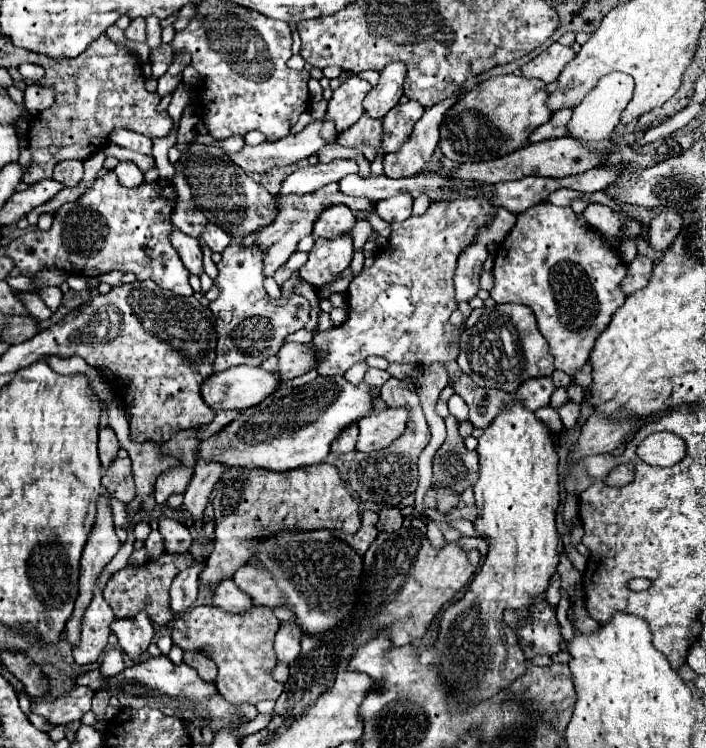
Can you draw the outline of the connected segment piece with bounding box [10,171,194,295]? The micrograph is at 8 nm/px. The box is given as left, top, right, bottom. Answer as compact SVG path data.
M112 171L74 203L66 203L54 213L50 231L28 231L10 241L10 257L26 277L36 277L42 269L60 269L82 277L100 277L108 271L132 271L136 277L152 279L162 289L178 295L192 295L188 269L170 245L170 213L176 205L176 191L170 181L144 183L134 189L122 187Z

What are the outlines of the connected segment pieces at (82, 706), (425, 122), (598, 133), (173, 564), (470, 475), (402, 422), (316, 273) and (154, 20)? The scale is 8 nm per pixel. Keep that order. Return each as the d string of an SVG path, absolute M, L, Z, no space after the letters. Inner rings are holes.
M76 685L76 687L68 689L58 699L32 703L32 713L42 715L42 717L46 717L48 721L52 721L56 725L68 725L76 719L82 719L82 715L90 711L92 695L94 693L88 687Z
M458 89L452 97L436 103L434 107L424 111L424 117L414 125L410 137L402 143L402 147L384 157L384 173L390 177L410 177L420 173L430 161L434 149L440 141L440 125L448 113L448 109L458 101L462 89Z
M626 73L604 75L596 83L596 87L586 93L582 103L574 107L574 115L570 119L570 129L568 129L570 135L576 137L576 139L586 141L592 149L598 149L598 151L608 149L608 143L602 143L602 141L612 139L612 131L620 123L620 115L632 99L632 91L634 91L634 79L630 75L626 75Z
M164 553L158 561L146 561L144 565L136 567L134 577L132 577L132 567L126 567L110 577L110 581L106 583L106 589L104 589L104 599L114 609L116 617L130 617L138 611L146 611L152 623L168 625L174 619L174 611L170 609L168 589L170 589L174 577L182 569L186 569L186 565L190 565L190 553L186 553L186 555L184 553L180 553L180 555Z
M446 417L446 441L434 455L434 481L442 483L454 493L464 493L478 481L478 453L468 451L464 439L458 435L458 419Z
M388 407L376 415L362 417L362 421L358 421L360 437L356 451L370 453L390 445L396 437L404 433L408 415L410 411L406 407Z
M340 235L334 239L318 237L306 265L302 265L300 275L314 287L330 283L340 271L344 271L354 255L352 235Z
M148 15L146 17L146 43L150 47L154 45L160 45L160 33L162 33L162 27L160 27L160 19L156 15Z

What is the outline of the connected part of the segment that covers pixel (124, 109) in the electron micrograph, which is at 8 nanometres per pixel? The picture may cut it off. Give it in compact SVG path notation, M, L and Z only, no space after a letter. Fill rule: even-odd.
M102 33L84 53L80 53L78 57L74 59L68 59L68 57L62 57L62 59L50 59L48 55L40 55L40 53L32 53L32 51L26 51L26 49L20 49L20 47L14 47L10 41L8 41L8 73L12 77L20 77L16 73L18 65L20 63L38 63L46 69L46 75L44 79L40 79L40 87L50 87L56 91L56 101L52 107L44 109L42 113L38 113L36 117L32 117L30 121L30 129L28 129L28 149L32 153L32 163L28 165L28 169L24 171L24 177L22 181L24 183L34 183L34 181L40 181L40 179L46 179L46 177L52 177L52 171L54 171L54 165L60 163L60 161L66 161L66 159L88 159L92 155L96 155L98 151L104 151L106 145L108 145L108 137L114 129L128 129L128 131L136 131L136 133L142 133L150 139L156 139L156 137L166 137L172 129L172 119L168 117L166 111L158 111L158 95L156 93L148 93L144 89L144 77L142 77L142 71L140 71L140 65L138 65L138 59L132 55L130 59L130 53L118 45L114 45L106 33ZM50 145L58 145L60 151L56 155L50 153Z

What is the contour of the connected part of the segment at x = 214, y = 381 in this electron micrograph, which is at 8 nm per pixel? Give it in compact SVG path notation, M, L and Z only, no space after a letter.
M238 365L222 373L214 373L202 389L204 401L214 409L248 409L262 403L280 387L278 373L262 367Z

